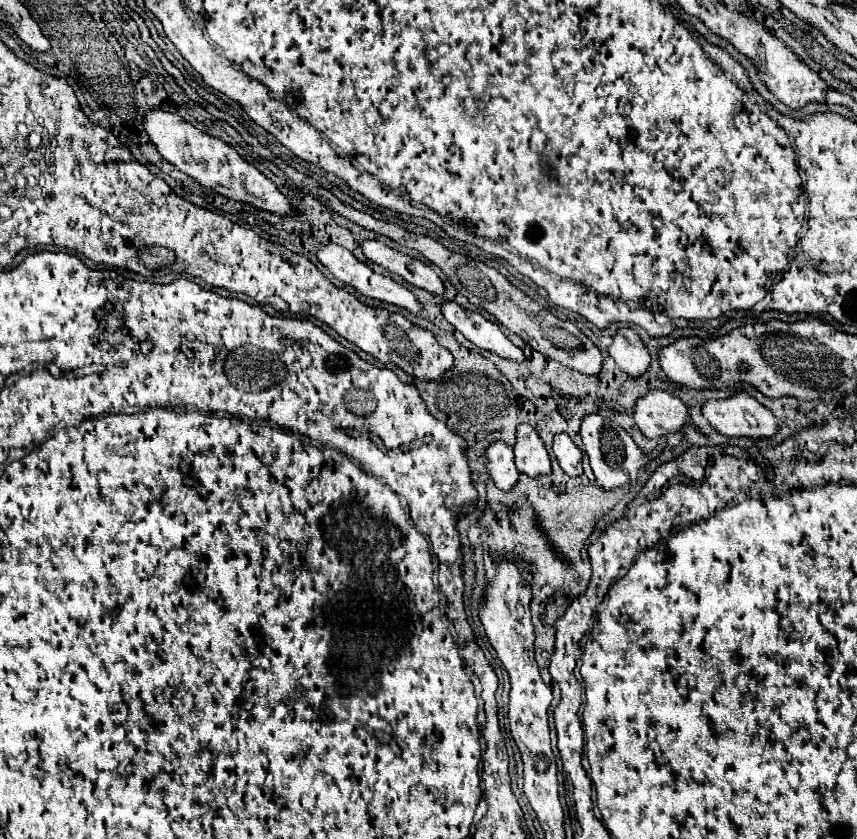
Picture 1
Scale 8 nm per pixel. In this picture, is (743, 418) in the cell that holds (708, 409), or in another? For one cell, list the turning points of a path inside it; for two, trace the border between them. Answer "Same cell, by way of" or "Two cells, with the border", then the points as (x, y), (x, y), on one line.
Same cell, by way of (718, 419)

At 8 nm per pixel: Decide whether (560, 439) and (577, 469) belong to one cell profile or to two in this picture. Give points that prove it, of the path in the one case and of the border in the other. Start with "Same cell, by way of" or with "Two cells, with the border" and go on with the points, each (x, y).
Same cell, by way of (569, 469), (577, 472)

